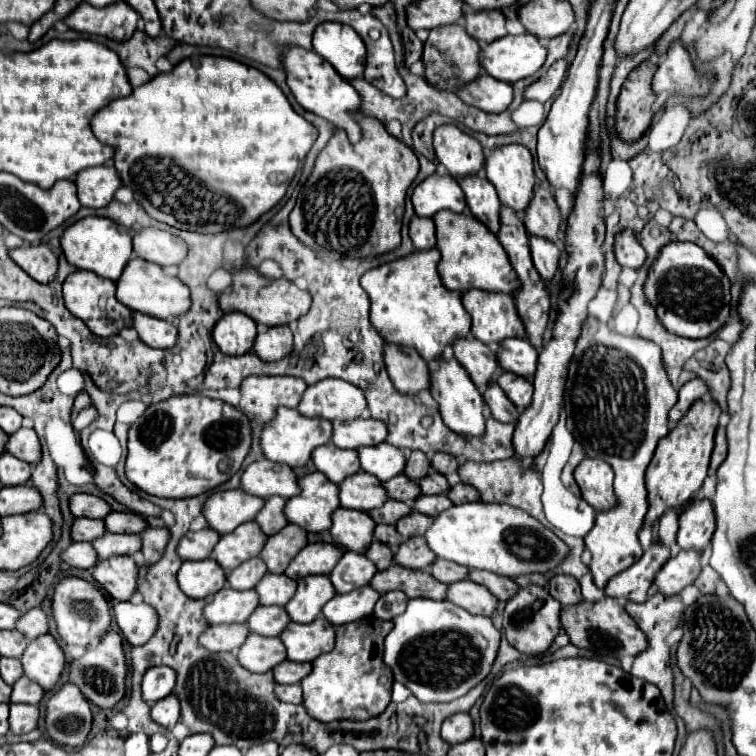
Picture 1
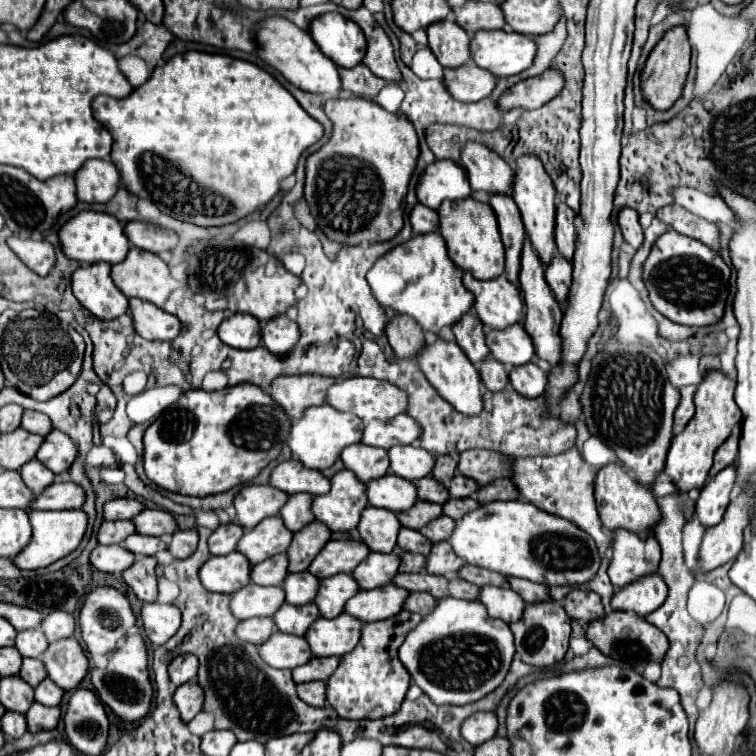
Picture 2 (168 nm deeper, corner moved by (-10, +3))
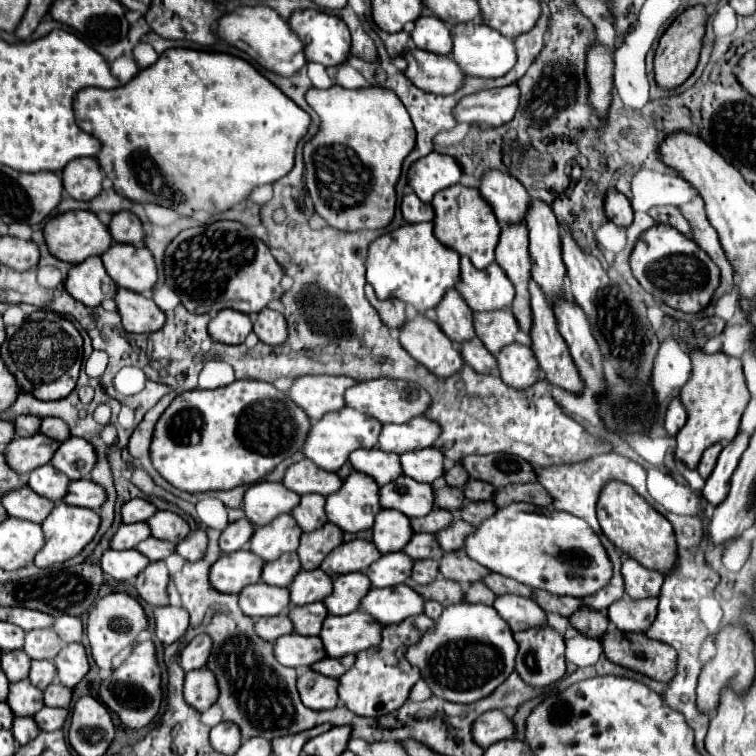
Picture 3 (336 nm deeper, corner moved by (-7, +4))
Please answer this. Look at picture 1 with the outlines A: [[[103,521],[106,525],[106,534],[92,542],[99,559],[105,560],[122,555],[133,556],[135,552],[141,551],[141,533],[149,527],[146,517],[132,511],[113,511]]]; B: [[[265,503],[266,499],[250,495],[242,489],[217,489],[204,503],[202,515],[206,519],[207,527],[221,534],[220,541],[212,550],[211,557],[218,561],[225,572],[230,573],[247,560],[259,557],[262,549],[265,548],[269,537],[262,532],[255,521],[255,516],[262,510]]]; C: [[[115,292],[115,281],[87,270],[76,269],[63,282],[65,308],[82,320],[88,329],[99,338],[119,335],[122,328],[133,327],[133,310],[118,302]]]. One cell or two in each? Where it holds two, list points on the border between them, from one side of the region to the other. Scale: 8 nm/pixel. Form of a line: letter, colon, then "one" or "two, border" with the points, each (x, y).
A: two, border (106, 531), (123, 533), (140, 534)
B: two, border (254, 521), (244, 521), (231, 531), (221, 535)
C: one

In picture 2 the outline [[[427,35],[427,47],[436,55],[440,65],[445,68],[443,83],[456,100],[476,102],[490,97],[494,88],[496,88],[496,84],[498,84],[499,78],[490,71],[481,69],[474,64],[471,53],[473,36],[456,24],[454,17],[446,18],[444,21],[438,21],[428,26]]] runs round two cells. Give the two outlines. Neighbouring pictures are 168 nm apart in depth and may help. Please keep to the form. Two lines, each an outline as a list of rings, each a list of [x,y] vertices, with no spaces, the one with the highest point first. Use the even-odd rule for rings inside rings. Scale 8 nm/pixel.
[[[454,17],[428,26],[427,35],[427,47],[445,69],[456,69],[473,62],[471,53],[473,36],[456,24]]]
[[[474,62],[456,69],[445,69],[443,83],[456,100],[476,102],[487,99],[494,92],[499,78],[481,69]]]

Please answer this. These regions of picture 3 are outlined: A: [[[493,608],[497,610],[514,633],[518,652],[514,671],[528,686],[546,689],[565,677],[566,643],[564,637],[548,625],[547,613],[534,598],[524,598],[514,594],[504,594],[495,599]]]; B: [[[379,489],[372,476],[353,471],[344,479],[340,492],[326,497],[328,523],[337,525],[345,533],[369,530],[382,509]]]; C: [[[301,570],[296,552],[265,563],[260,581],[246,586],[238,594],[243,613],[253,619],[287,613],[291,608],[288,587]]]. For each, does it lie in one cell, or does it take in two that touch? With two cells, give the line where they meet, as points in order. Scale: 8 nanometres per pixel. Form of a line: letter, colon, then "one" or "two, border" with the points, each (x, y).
A: two, border (547, 625), (542, 624), (513, 632)
B: one
C: two, border (260, 581), (271, 585), (287, 587)

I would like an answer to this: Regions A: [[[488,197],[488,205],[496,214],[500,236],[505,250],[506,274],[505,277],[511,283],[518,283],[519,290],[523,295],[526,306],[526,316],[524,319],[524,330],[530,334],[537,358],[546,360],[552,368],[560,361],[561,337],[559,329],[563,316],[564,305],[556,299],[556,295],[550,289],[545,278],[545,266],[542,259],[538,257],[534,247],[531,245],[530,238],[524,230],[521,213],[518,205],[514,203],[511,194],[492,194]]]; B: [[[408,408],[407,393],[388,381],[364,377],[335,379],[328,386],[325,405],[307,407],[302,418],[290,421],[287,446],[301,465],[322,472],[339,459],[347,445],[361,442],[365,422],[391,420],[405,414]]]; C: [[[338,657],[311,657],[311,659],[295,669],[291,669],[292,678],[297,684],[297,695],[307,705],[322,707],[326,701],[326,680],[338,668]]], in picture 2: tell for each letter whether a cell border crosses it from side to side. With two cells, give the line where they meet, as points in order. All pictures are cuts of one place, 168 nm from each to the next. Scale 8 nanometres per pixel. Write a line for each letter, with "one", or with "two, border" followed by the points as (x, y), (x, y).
A: two, border (527, 236), (522, 242), (517, 282)
B: two, border (325, 404), (329, 404), (340, 411), (352, 412), (364, 422)
C: two, border (324, 682), (316, 679), (297, 684)

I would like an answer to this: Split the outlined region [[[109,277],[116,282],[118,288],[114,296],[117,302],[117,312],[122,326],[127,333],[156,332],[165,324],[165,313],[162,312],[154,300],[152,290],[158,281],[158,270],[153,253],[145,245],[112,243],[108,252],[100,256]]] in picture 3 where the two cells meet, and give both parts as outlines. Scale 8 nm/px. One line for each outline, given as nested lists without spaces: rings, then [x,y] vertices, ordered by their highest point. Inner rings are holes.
[[[112,243],[108,252],[105,252],[105,255],[100,257],[107,274],[116,282],[118,287],[146,297],[153,295],[152,290],[156,287],[156,282],[158,281],[158,270],[153,253],[145,245]]]
[[[118,287],[114,299],[117,302],[116,311],[127,333],[156,332],[165,324],[165,313],[159,309],[151,296],[138,295]]]

